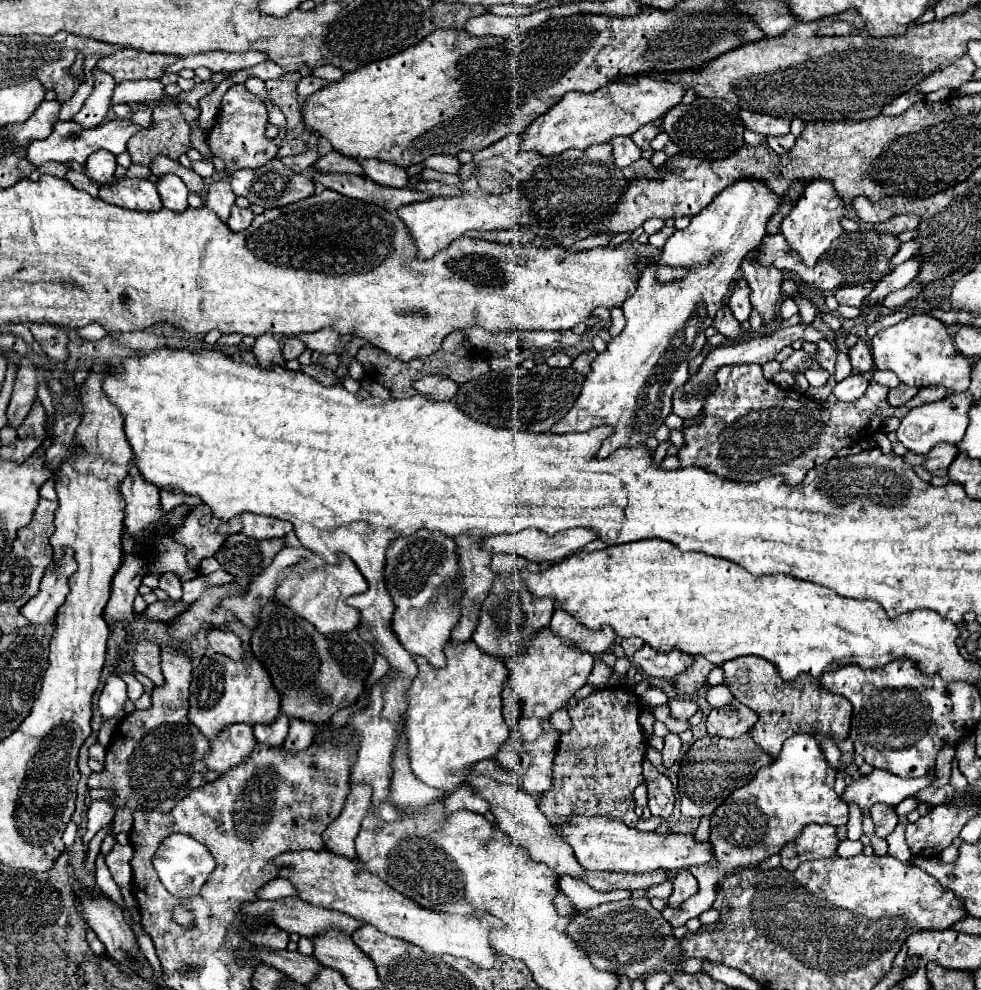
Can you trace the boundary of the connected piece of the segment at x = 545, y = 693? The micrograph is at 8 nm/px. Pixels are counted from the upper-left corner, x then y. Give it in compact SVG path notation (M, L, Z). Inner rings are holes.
M550 628L536 632L532 644L528 644L528 648L520 652L520 656L512 656L506 662L514 690L520 692L520 698L524 700L520 718L524 740L536 740L542 734L540 718L550 718L552 712L562 708L574 696L574 692L586 684L592 664L594 656L590 652L576 652L576 648L568 644L568 640L560 640L560 636L552 634Z

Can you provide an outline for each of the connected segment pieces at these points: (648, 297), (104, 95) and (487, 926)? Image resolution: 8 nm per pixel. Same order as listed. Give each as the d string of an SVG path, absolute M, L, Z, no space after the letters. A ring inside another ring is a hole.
M742 178L692 216L686 230L674 230L658 262L674 268L686 266L690 272L682 280L660 284L654 278L658 266L644 268L634 296L622 304L626 316L624 330L596 356L576 404L550 432L570 434L602 424L612 426L614 434L602 442L596 458L606 458L618 448L644 444L654 436L672 412L672 394L688 380L690 360L706 344L704 330L724 306L728 286L738 274L742 258L762 242L766 224L778 212L778 206L780 198L762 180Z
M94 68L92 74L94 74L94 90L84 102L82 110L74 116L74 122L78 122L82 128L96 128L104 120L110 108L112 88L116 86L116 80L112 80L112 76L108 76L106 72Z
M302 850L302 852L280 854L274 860L274 864L280 868L278 878L290 880L298 898L302 898L312 906L328 908L358 918L360 922L372 924L388 936L418 944L428 954L462 956L486 970L494 966L496 950L490 948L488 934L492 928L502 928L502 922L490 914L482 918L466 918L458 914L450 916L444 912L432 912L420 908L416 902L412 902L410 898L402 896L400 892L384 884L378 876L362 872L358 860L336 856L328 850L318 850L318 852Z

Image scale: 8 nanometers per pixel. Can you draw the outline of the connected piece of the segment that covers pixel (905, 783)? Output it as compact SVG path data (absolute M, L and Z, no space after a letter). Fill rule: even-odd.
M936 768L928 776L922 778L900 778L894 776L888 770L872 770L870 774L862 776L860 780L854 780L850 786L846 786L844 800L854 802L860 808L872 808L872 804L882 802L888 806L900 804L904 798L914 796L918 790L930 786L936 778Z

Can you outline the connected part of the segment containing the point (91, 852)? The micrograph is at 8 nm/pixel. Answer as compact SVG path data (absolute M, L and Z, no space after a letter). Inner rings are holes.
M107 825L105 828L101 829L90 841L88 847L88 856L86 856L86 868L90 868L90 870L94 870L94 860L96 860L96 856L98 856L98 852L100 852L100 847L107 836L111 831L111 826Z

